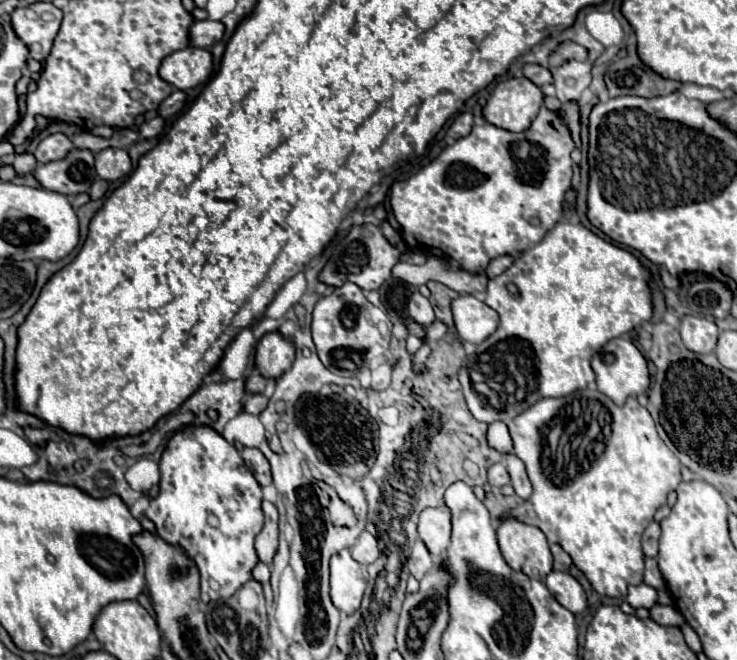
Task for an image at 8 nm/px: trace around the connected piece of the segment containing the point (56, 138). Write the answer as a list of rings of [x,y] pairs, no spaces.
[[[52,134],[52,136],[44,138],[44,140],[38,144],[34,156],[36,156],[38,164],[48,164],[48,162],[54,162],[54,160],[66,158],[66,154],[68,154],[72,148],[74,148],[74,144],[70,142],[68,136],[64,136],[64,134]]]

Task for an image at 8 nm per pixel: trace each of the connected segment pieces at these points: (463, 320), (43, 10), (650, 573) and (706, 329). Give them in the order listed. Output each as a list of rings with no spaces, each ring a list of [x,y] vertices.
[[[462,294],[452,302],[454,326],[462,340],[480,344],[498,328],[498,314],[478,296]]]
[[[36,2],[12,12],[12,26],[18,38],[30,48],[30,58],[44,62],[62,24],[62,10],[50,2]]]
[[[646,558],[644,562],[646,562],[646,570],[644,570],[644,584],[652,586],[652,588],[664,588],[666,584],[664,584],[664,578],[662,578],[662,574],[660,574],[660,570],[658,570],[656,560],[654,560],[654,558]]]
[[[684,316],[682,318],[682,342],[688,350],[698,354],[708,354],[716,348],[718,326],[702,316]]]

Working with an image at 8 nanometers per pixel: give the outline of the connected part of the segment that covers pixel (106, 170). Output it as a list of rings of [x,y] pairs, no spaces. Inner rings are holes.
[[[108,148],[96,154],[96,172],[106,182],[116,182],[124,178],[130,170],[132,170],[132,164],[126,150]]]

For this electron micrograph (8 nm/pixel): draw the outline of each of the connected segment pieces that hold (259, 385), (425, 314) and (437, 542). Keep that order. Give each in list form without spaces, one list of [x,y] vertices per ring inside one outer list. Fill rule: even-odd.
[[[254,370],[248,378],[246,378],[246,394],[262,394],[266,386],[266,380],[258,374],[258,370]]]
[[[414,292],[410,296],[410,302],[408,302],[408,312],[410,316],[422,324],[422,326],[428,326],[434,322],[434,312],[432,312],[432,306],[428,302],[428,298],[424,298],[420,292]]]
[[[446,506],[426,508],[420,514],[418,534],[430,550],[432,558],[438,560],[450,544],[450,510]]]

